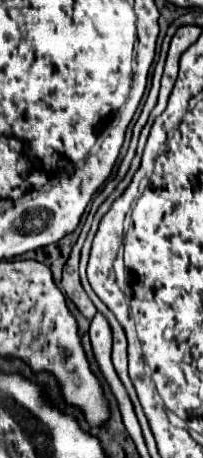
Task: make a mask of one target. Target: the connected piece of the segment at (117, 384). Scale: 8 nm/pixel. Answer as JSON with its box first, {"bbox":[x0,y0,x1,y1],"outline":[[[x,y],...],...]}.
{"bbox":[89,314,133,410],"outline":[[[95,314],[95,318],[91,320],[91,328],[89,328],[89,338],[91,338],[91,346],[93,346],[93,356],[97,360],[97,366],[103,374],[103,378],[107,380],[107,384],[113,390],[113,396],[117,400],[119,410],[133,410],[133,404],[111,364],[111,328],[107,324],[107,320],[103,318],[103,314]]]}

